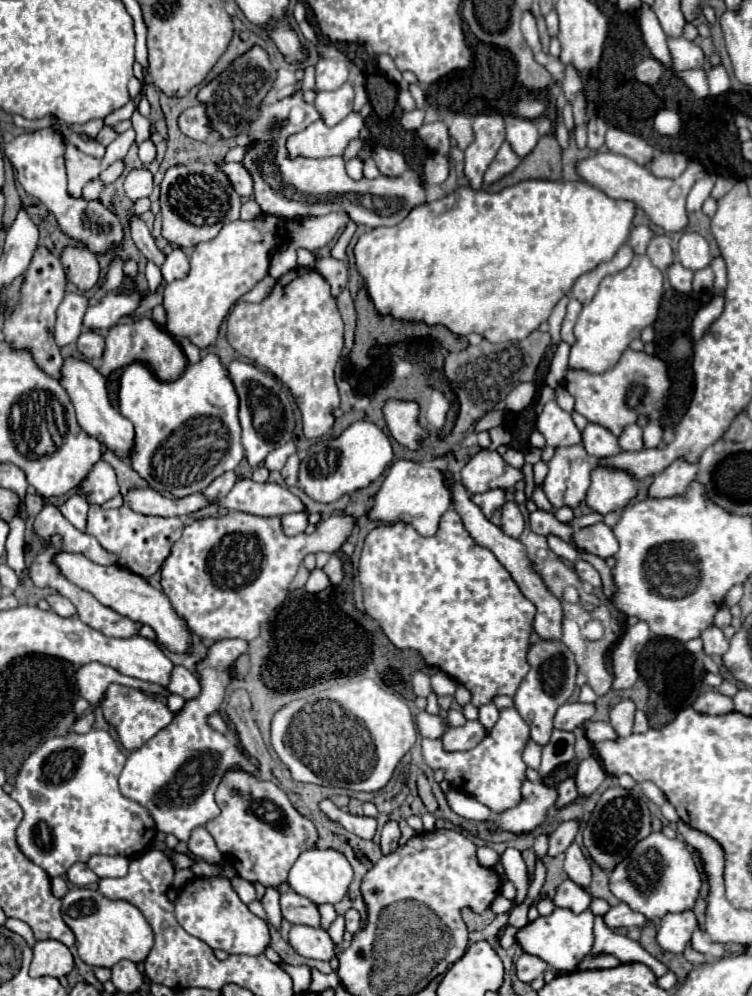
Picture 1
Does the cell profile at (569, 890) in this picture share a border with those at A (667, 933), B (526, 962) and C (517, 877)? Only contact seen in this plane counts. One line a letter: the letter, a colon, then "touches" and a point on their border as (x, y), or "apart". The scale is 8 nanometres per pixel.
A: apart
B: apart
C: apart

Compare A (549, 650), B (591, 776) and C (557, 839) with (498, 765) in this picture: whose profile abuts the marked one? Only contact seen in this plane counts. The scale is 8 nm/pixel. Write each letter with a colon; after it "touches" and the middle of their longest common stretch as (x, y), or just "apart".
A: touches (523, 720)
B: apart
C: apart

